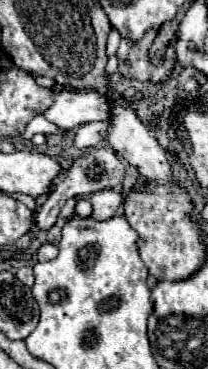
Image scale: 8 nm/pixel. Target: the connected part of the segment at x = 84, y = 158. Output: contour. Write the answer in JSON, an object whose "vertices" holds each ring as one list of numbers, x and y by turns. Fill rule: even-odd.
{"vertices":[[89,148,85,150,79,158,73,160,69,172,65,174,65,180,55,188,55,192,47,198,47,202,39,208,39,214,37,214,37,226,43,228,43,230,49,230,57,218,59,218,59,212,63,208,63,204,71,198,79,198,79,196,89,196,93,192,99,192,99,190,107,190,107,188,115,188,117,184,123,182,123,176,125,176,125,168,121,164,121,160,117,158,117,154,111,150,111,148]]}

